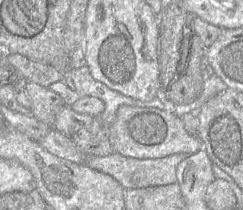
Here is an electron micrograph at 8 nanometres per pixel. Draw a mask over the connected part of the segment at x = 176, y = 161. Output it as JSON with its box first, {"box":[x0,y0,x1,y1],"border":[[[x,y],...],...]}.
{"box":[86,152,191,189],"border":[[[113,152],[107,156],[88,156],[86,165],[114,177],[125,189],[163,186],[177,182],[177,166],[191,154],[177,153],[162,158],[139,159]]]}

